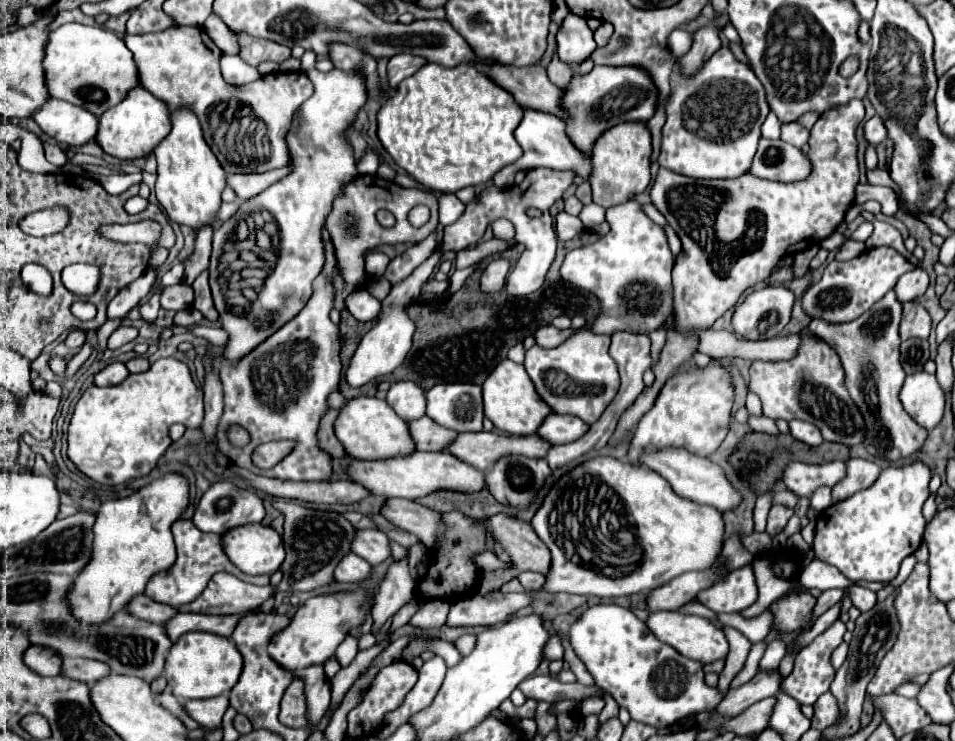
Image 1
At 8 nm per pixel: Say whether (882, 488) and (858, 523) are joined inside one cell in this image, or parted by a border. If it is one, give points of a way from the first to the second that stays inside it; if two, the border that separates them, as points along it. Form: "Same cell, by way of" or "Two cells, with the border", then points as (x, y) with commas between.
Same cell, by way of (870, 504)

